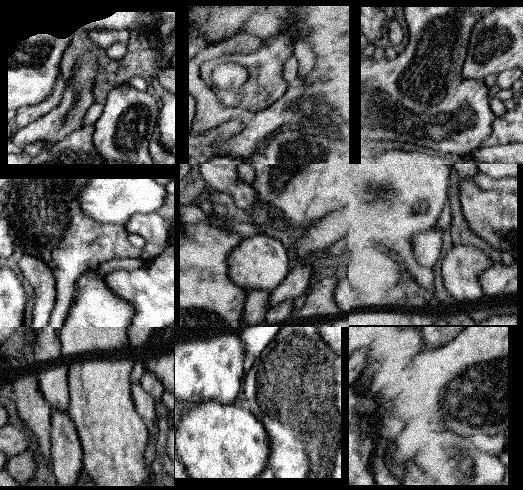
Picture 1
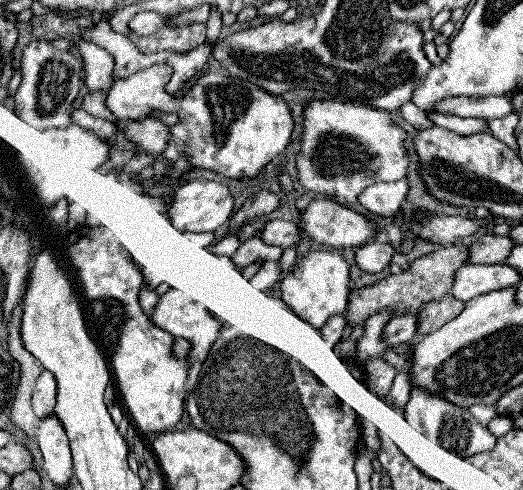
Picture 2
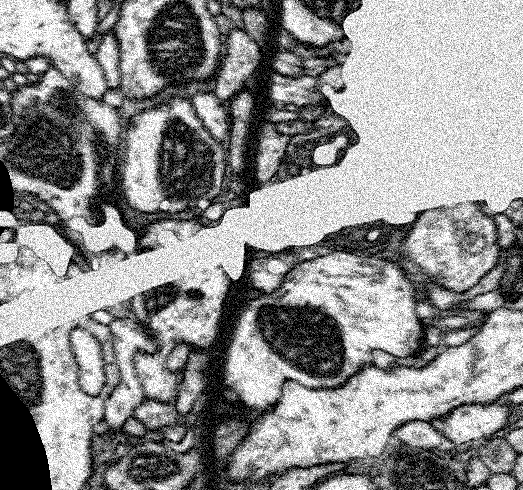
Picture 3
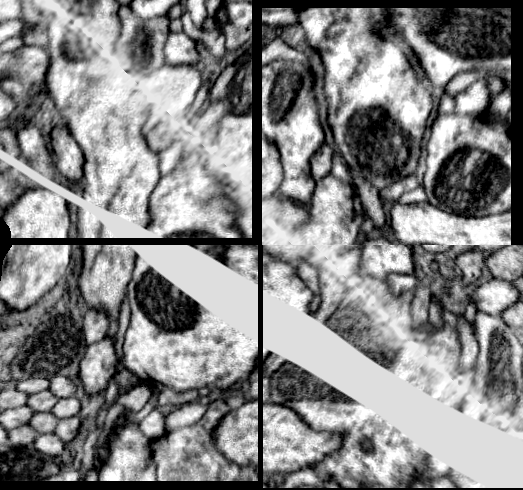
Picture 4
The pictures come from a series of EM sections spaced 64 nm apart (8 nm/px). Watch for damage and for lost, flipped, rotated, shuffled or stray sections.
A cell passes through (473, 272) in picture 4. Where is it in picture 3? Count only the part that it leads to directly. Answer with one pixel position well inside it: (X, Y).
(245, 55)

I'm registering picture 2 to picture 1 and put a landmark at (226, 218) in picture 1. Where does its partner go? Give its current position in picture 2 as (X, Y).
(167, 177)

